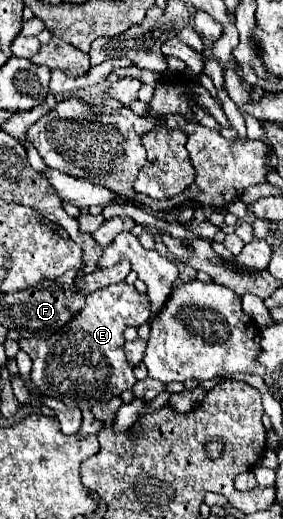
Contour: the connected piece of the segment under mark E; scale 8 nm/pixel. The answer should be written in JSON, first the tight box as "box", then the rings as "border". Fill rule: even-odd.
{"box":[19,282,151,408],"border":[[[119,282],[107,288],[91,292],[87,304],[75,320],[69,320],[55,336],[47,340],[19,340],[19,348],[27,352],[33,362],[31,382],[45,394],[55,396],[67,406],[91,408],[101,402],[109,402],[135,384],[133,368],[129,366],[123,350],[123,330],[129,324],[143,324],[151,316],[147,296],[139,294],[135,286]]]}

